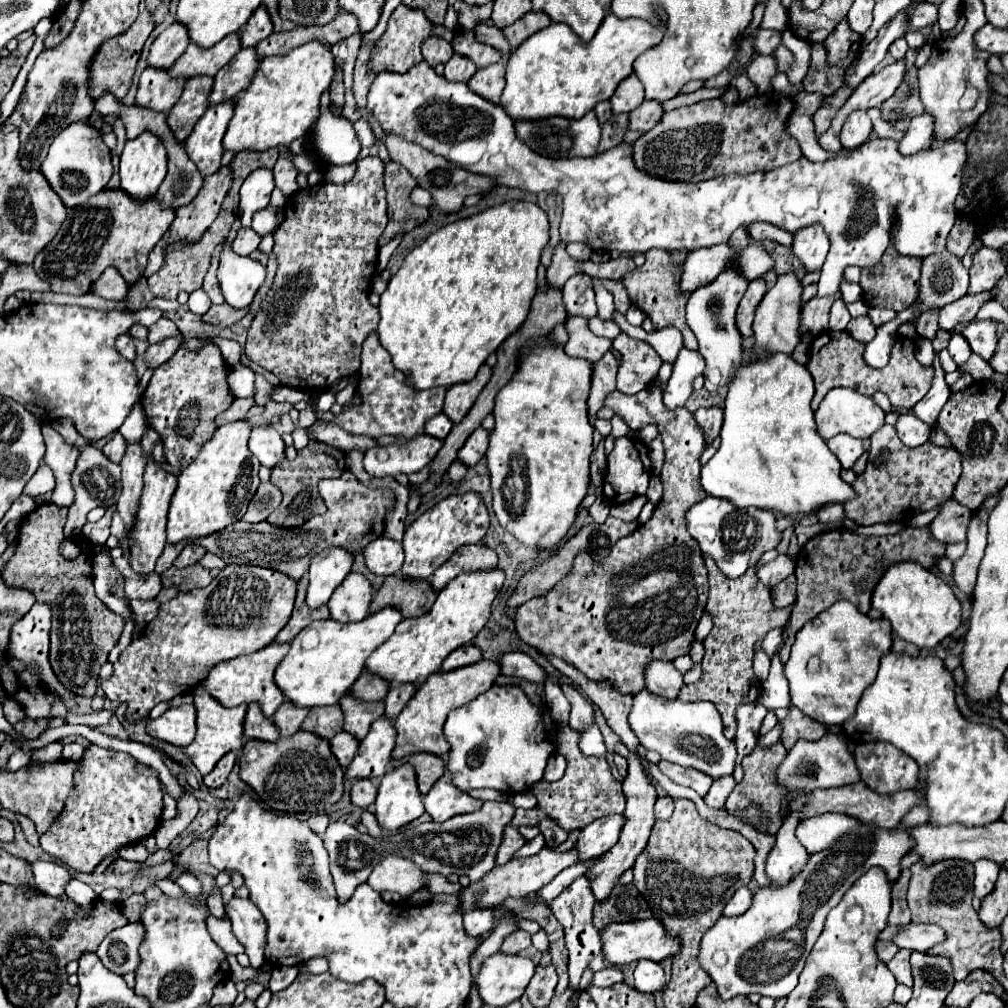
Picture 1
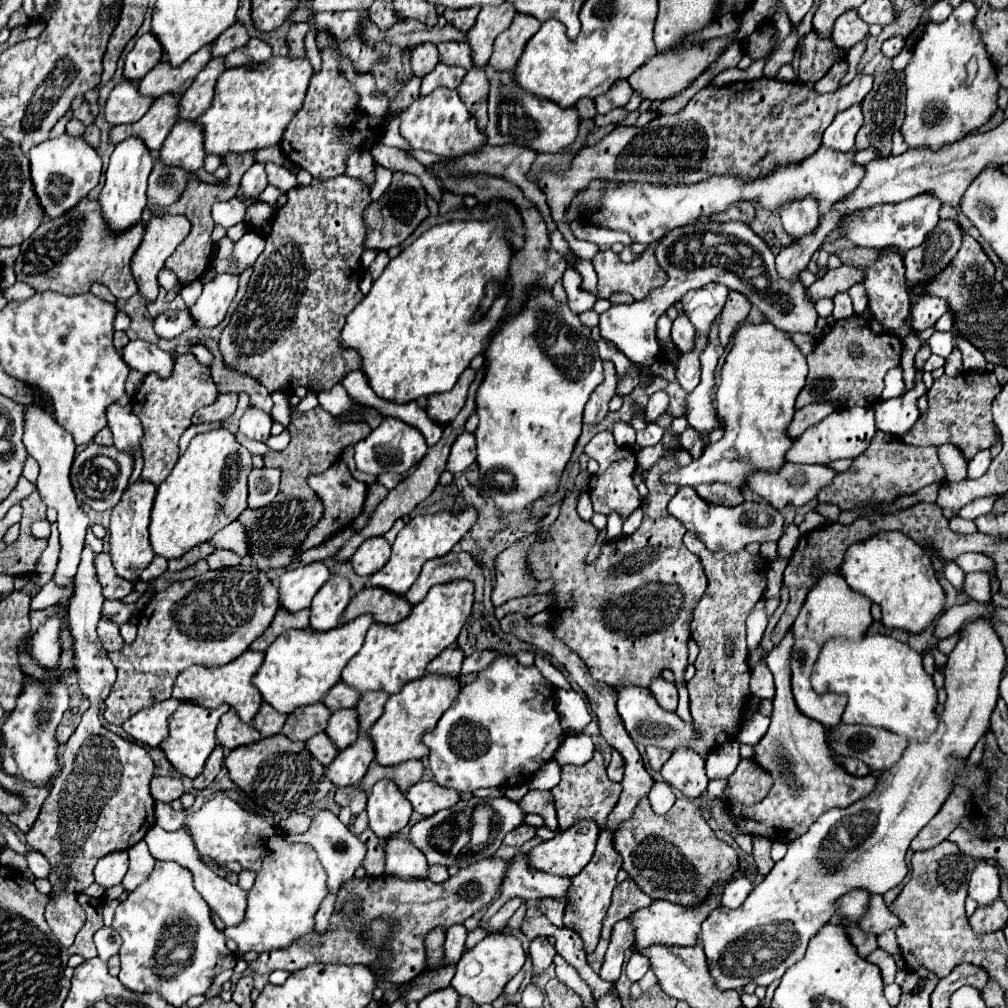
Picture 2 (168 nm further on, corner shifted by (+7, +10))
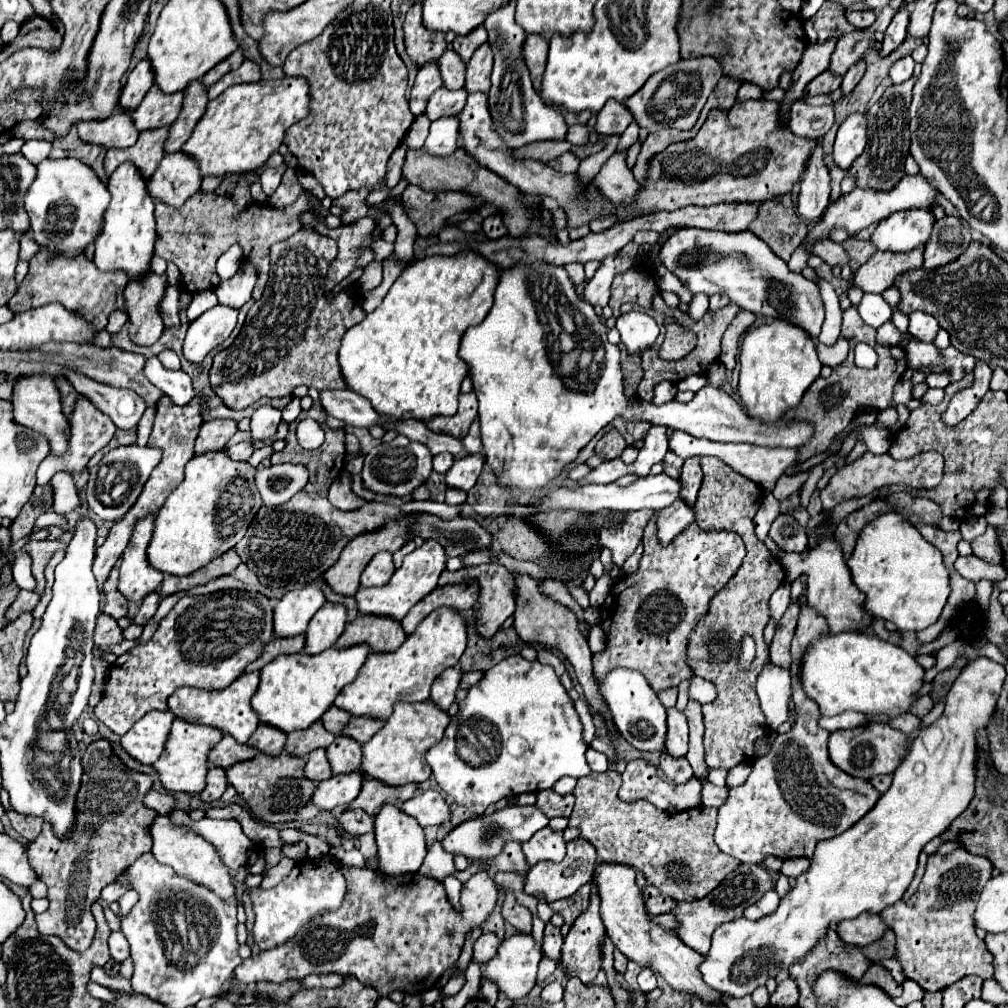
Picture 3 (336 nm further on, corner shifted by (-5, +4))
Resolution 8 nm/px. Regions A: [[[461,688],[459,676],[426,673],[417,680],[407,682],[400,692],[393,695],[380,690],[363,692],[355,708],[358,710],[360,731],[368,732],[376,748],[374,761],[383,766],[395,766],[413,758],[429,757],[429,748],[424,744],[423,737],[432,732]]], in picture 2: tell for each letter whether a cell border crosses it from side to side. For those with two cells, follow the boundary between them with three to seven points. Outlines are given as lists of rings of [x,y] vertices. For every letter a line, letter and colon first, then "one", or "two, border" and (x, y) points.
A: two, border (391, 695), (385, 702), (381, 714), (366, 730)

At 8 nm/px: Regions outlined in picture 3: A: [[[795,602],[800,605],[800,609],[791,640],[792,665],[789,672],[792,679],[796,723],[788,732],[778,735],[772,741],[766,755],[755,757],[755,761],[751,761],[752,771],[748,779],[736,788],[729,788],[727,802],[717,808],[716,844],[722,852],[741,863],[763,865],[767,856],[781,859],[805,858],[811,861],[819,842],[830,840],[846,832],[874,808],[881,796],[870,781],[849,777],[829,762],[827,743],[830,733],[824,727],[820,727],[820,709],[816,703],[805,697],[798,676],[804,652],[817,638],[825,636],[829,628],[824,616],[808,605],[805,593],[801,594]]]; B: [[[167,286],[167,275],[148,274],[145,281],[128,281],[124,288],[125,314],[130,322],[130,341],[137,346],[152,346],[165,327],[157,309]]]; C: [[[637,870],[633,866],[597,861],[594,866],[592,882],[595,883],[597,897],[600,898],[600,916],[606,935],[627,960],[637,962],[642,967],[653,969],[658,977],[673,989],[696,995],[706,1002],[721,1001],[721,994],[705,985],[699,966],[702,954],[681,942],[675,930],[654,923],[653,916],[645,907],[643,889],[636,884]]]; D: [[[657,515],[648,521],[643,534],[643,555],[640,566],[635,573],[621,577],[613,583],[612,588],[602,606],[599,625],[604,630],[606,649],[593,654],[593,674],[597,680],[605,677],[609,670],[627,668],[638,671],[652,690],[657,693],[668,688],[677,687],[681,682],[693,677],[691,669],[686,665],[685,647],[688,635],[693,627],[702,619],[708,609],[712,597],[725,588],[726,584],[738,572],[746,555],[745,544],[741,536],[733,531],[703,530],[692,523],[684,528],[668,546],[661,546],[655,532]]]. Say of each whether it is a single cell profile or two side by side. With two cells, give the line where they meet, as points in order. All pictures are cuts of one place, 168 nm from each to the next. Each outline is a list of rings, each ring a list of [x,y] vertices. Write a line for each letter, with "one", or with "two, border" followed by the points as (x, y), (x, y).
A: one
B: one
C: one
D: one

